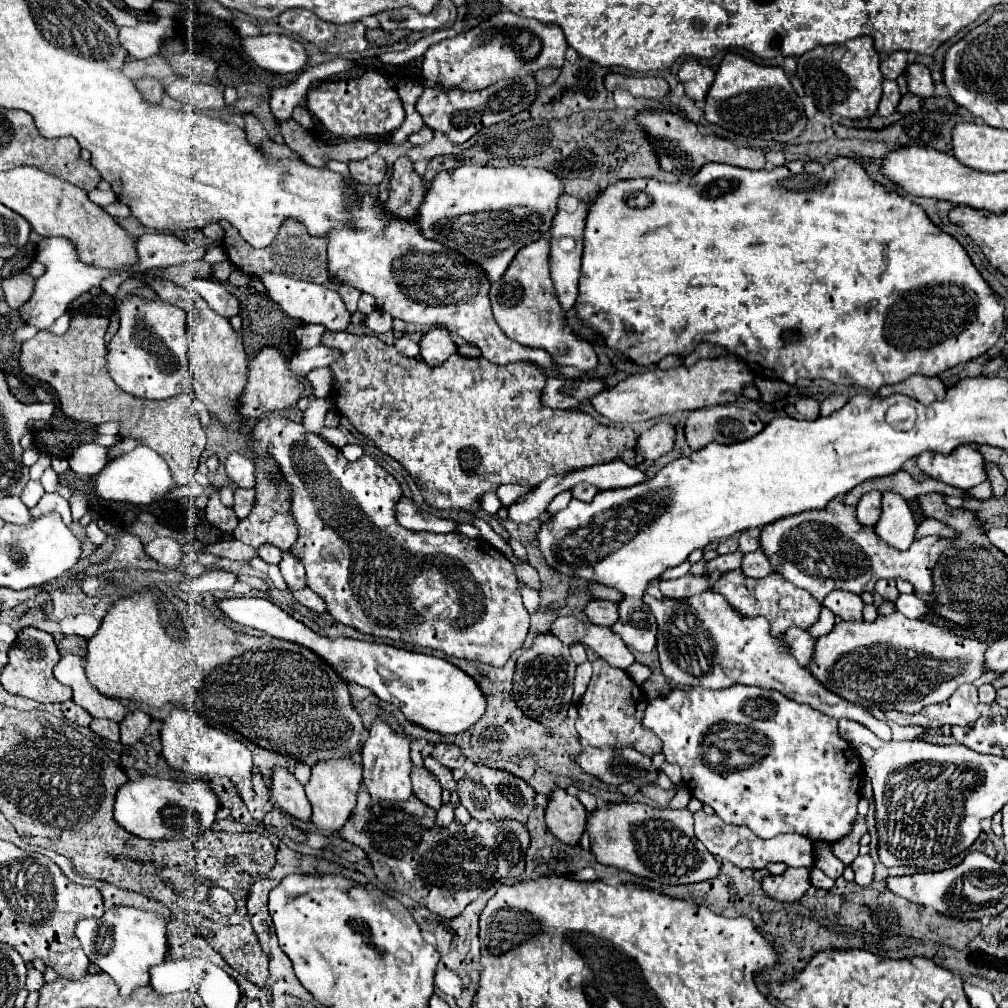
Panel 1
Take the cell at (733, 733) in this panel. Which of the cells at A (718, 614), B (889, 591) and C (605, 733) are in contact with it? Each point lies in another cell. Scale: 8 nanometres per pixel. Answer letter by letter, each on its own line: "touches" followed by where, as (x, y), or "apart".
A: touches (765, 688)
B: apart
C: touches (650, 728)

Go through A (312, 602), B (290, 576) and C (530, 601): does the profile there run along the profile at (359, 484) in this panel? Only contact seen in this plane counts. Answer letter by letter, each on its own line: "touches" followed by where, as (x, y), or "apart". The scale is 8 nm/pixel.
A: touches (318, 595)
B: touches (302, 565)
C: touches (521, 598)

